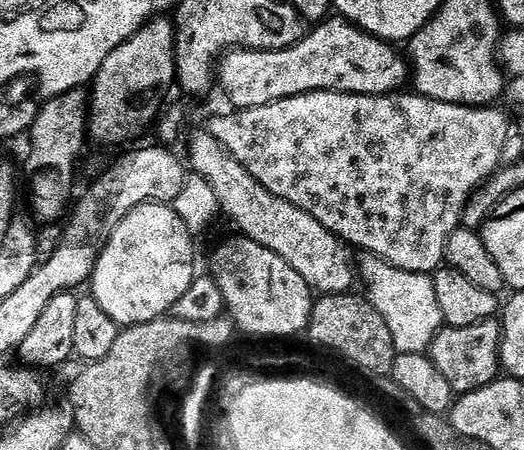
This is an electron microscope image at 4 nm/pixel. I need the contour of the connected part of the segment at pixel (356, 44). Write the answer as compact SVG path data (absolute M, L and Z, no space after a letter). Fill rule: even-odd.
M326 19L316 26L314 31L306 32L301 41L296 41L290 49L231 49L220 58L216 80L219 89L229 96L234 110L263 107L279 99L287 99L304 93L318 93L321 89L330 89L333 93L362 93L380 97L387 93L396 93L406 88L411 77L411 69L406 58L396 53L394 46L372 33L344 20Z

